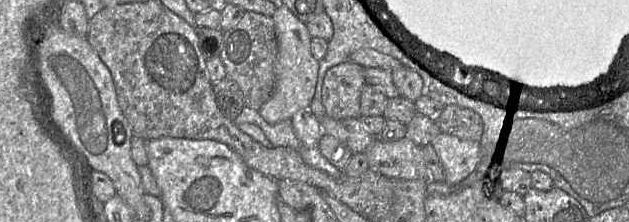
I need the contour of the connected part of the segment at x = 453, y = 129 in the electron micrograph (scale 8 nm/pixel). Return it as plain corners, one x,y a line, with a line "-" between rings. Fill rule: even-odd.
448,105
438,119
442,132
454,135
461,140
480,142
483,123
474,111
457,105

